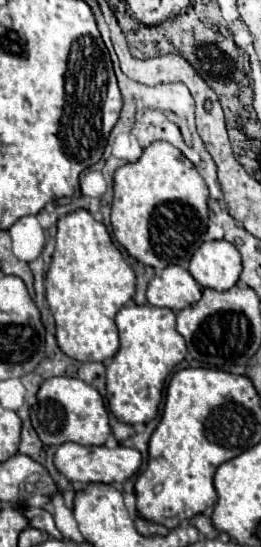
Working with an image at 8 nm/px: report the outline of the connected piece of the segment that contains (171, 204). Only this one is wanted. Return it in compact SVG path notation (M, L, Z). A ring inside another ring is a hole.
M153 142L143 150L143 156L137 162L125 164L115 172L115 186L113 186L113 206L111 206L111 224L117 242L139 262L153 266L157 272L179 264L183 268L189 266L191 256L195 250L205 242L207 232L207 198L209 190L193 162L169 142Z

